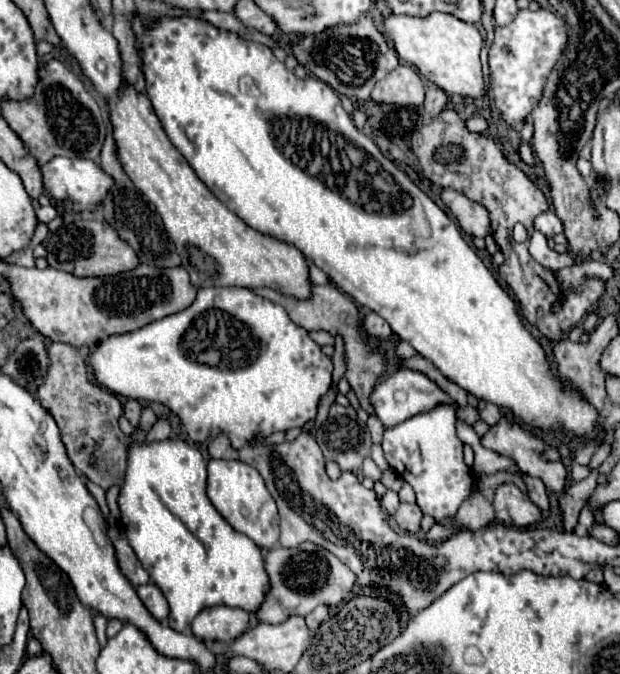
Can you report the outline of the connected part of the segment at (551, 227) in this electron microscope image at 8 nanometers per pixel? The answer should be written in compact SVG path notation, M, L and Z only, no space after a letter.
M546 210L540 216L536 216L534 220L534 230L542 232L546 238L552 238L554 234L564 232L564 222L556 216L554 210Z

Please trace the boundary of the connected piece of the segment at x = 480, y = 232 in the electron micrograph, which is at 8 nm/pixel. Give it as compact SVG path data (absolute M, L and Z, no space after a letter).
M442 190L442 202L450 208L452 216L458 220L460 228L470 236L488 236L490 234L490 216L488 210L466 198L456 190Z

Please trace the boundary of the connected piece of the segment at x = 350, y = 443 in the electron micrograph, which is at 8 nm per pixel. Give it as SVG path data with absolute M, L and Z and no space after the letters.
M336 402L330 406L326 422L316 430L316 442L324 458L334 460L344 472L358 472L372 446L370 432L358 422L356 410Z

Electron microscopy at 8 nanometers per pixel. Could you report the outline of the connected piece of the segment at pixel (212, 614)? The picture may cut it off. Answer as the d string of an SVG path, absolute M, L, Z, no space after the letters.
M210 606L198 612L192 620L192 632L202 640L220 640L234 642L248 628L250 614L242 608L230 606Z

